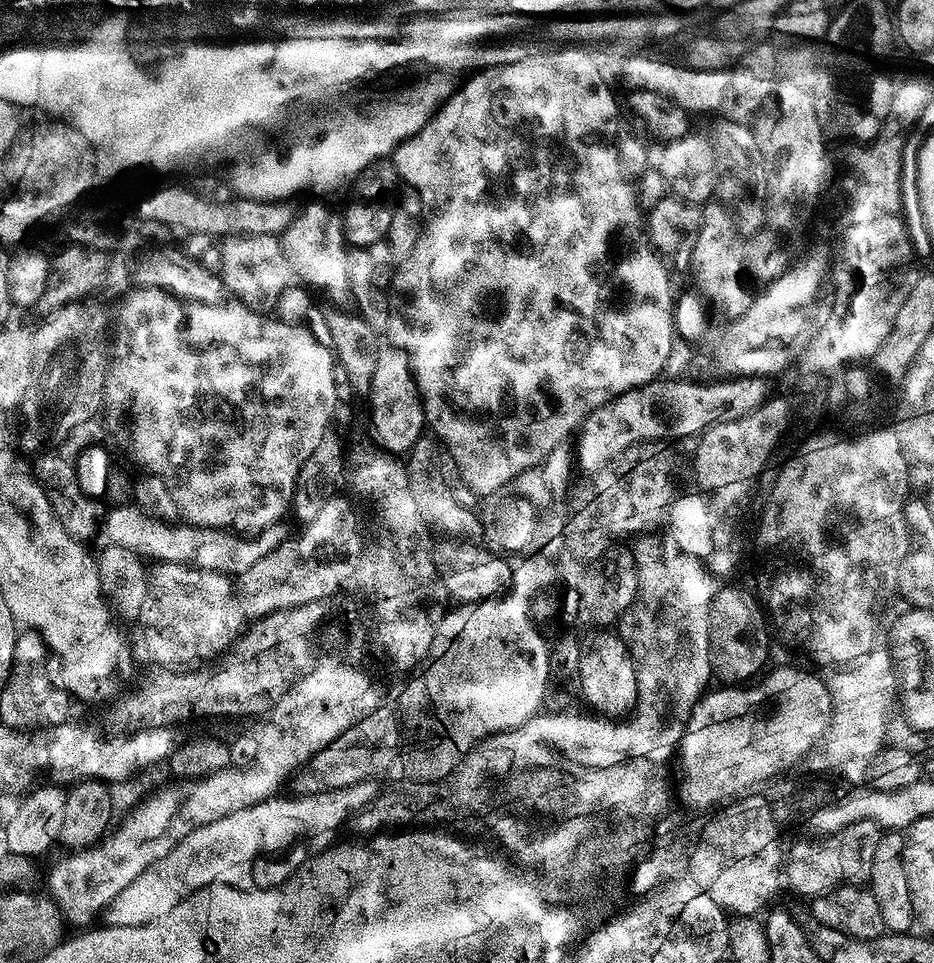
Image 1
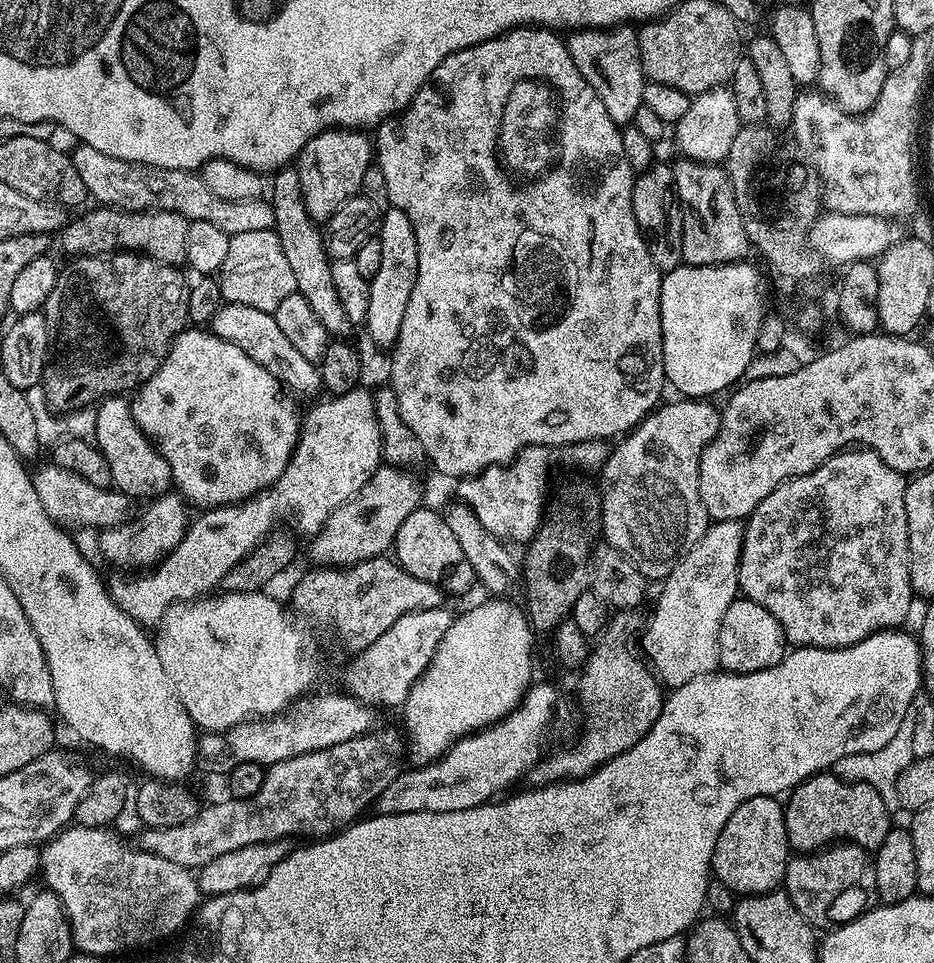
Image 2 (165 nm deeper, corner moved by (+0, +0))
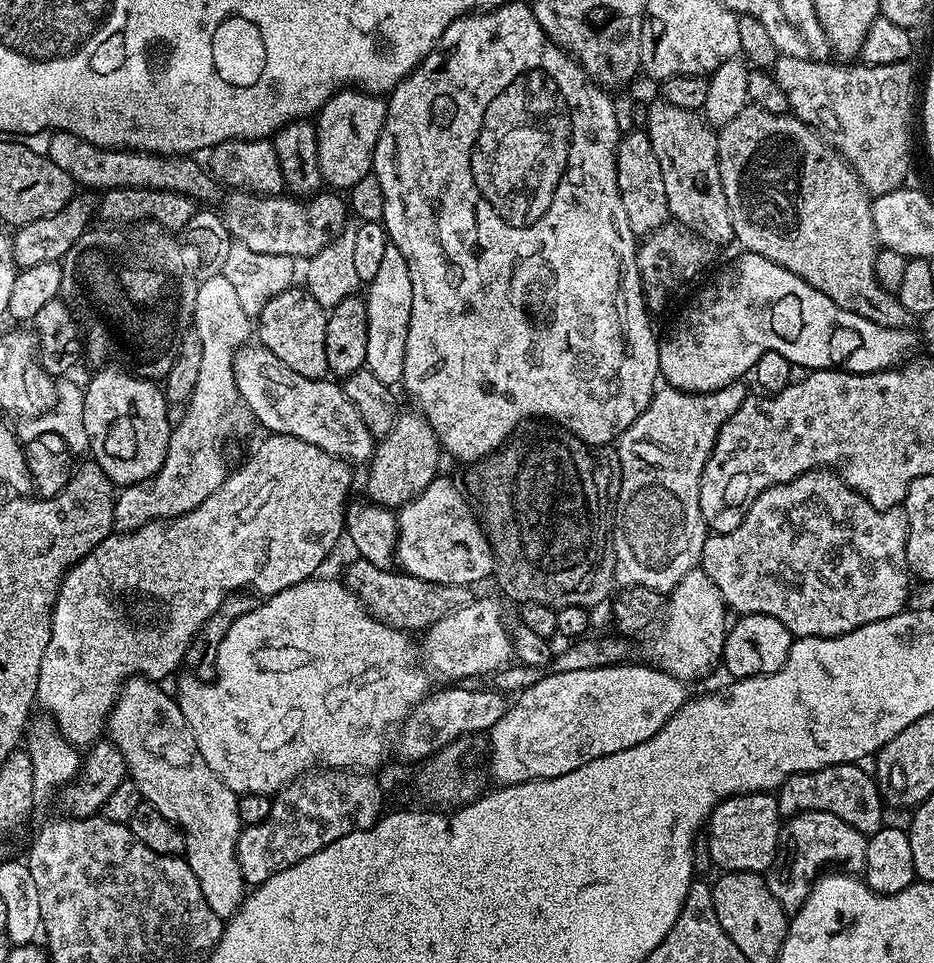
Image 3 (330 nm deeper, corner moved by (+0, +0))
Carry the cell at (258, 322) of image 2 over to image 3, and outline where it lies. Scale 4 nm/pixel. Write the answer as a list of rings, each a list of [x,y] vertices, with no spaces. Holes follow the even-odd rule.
[[[249,342],[236,349],[234,370],[240,399],[251,419],[257,420],[265,433],[294,436],[356,466],[371,461],[374,437],[366,422],[362,422],[362,414],[354,410],[354,402],[346,398],[343,387],[335,379],[302,378],[302,374],[292,372],[286,362],[274,358],[274,354],[259,342]]]

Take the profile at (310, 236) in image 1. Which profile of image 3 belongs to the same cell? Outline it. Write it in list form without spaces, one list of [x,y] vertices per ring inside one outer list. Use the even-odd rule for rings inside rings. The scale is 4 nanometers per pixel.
[[[349,86],[337,90],[315,117],[321,181],[332,190],[349,190],[372,172],[372,159],[388,113],[385,97]]]

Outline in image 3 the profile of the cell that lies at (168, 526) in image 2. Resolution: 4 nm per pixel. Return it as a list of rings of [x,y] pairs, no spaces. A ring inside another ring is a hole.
[[[222,274],[197,283],[192,324],[202,338],[203,347],[197,385],[183,409],[184,417],[175,421],[168,453],[158,474],[141,484],[119,489],[112,523],[120,532],[132,532],[156,520],[174,520],[202,506],[228,477],[230,465],[224,457],[224,443],[238,435],[244,423],[249,423],[250,413],[236,385],[234,358],[236,349],[249,343],[250,317],[242,310],[232,284]]]

